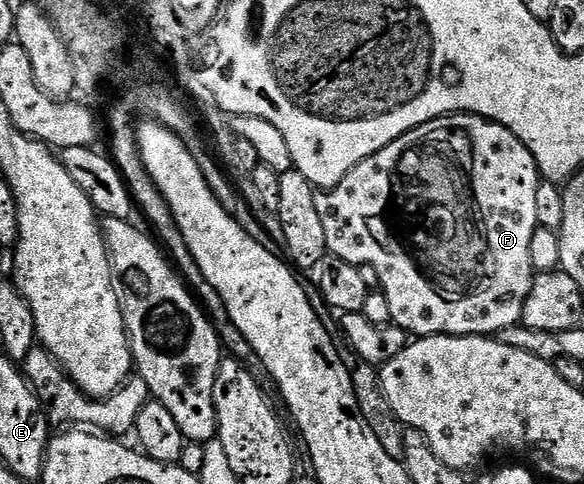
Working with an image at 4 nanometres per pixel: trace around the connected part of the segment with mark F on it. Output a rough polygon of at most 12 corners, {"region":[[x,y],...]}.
{"region":[[473,113],[315,192],[419,337],[500,335],[536,270],[534,156]]}

